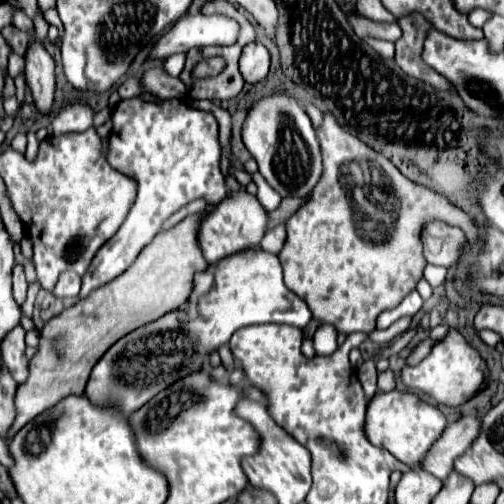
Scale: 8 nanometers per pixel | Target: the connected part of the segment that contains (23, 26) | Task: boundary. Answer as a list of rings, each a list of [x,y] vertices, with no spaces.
[[[16,9],[13,16],[13,25],[21,31],[29,34],[29,32],[34,28],[32,19],[30,19],[23,10]]]

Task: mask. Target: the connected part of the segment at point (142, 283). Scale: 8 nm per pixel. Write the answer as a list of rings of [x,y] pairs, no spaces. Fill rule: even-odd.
[[[204,212],[186,216],[174,228],[158,232],[122,276],[96,288],[86,300],[78,300],[74,306],[44,324],[38,350],[28,364],[28,380],[16,388],[16,418],[4,440],[10,440],[28,420],[50,410],[66,396],[82,396],[94,364],[116,340],[126,336],[126,332],[132,332],[186,302],[194,274],[208,266],[196,240],[196,224],[200,224],[200,216],[204,216]]]

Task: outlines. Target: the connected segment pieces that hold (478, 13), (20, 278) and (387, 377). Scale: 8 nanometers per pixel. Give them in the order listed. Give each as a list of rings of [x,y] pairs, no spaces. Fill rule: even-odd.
[[[476,8],[476,10],[474,10],[474,12],[470,12],[470,16],[468,16],[470,24],[474,24],[476,28],[482,28],[482,26],[484,26],[484,22],[486,22],[486,20],[490,20],[490,18],[492,18],[492,12],[482,10],[482,8]]]
[[[16,264],[14,266],[14,272],[12,272],[12,282],[14,282],[14,298],[16,302],[22,306],[24,304],[24,298],[26,298],[26,278],[24,278],[24,268],[22,264]]]
[[[388,368],[384,372],[378,372],[378,390],[392,390],[396,388],[396,374]]]

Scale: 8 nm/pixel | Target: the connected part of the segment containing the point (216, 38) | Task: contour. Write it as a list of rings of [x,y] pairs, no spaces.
[[[186,14],[150,50],[150,60],[166,60],[174,52],[188,52],[194,46],[228,46],[238,36],[238,24],[228,16]]]

